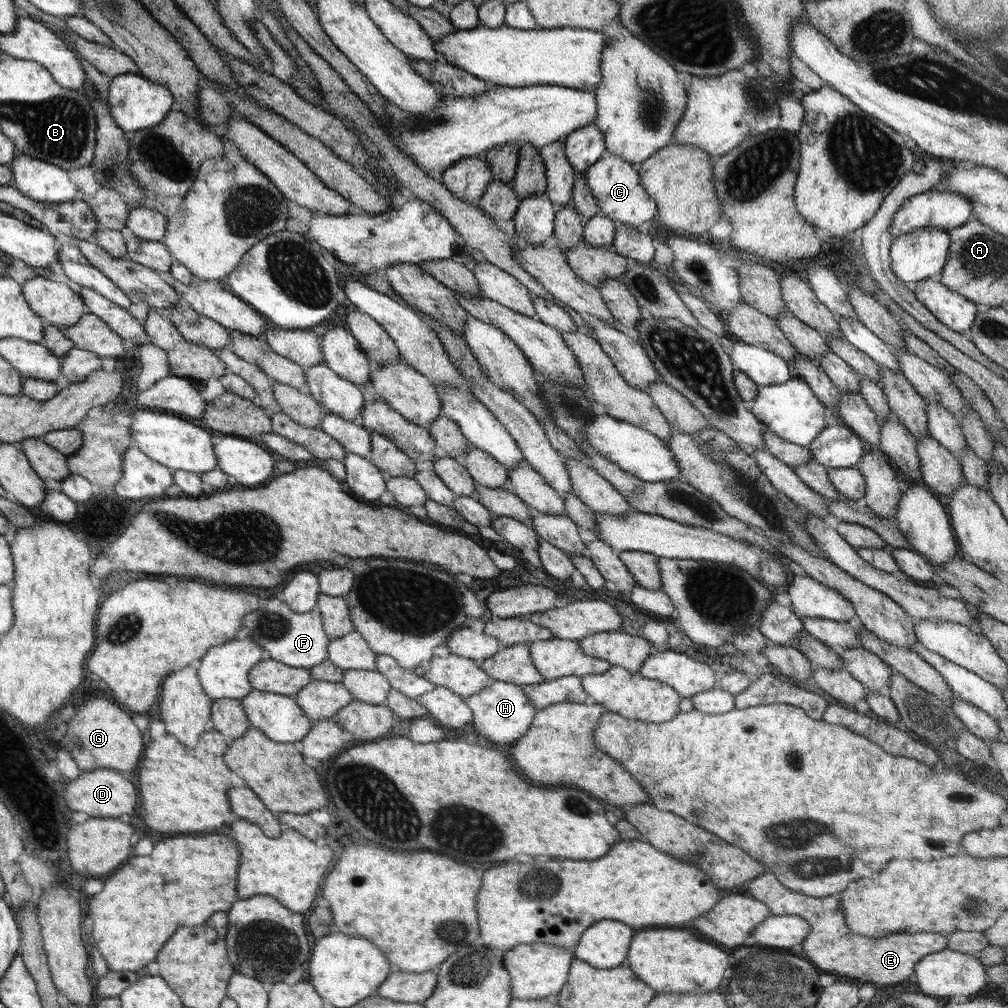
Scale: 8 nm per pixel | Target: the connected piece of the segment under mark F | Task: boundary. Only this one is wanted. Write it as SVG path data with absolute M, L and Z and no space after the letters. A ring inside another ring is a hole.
M270 598L244 616L244 626L248 628L248 637L251 638L265 652L270 653L270 659L284 664L304 669L312 669L322 661L327 660L327 646L330 638L323 626L323 615L316 609L300 614L292 610L286 603L278 598Z

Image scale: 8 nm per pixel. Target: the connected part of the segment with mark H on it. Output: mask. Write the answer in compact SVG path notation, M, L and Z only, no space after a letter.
M495 680L486 689L479 693L466 697L467 705L471 707L472 732L478 734L478 738L488 738L496 744L508 744L516 742L531 728L537 708L532 704L527 694L524 694L523 687L510 682Z

